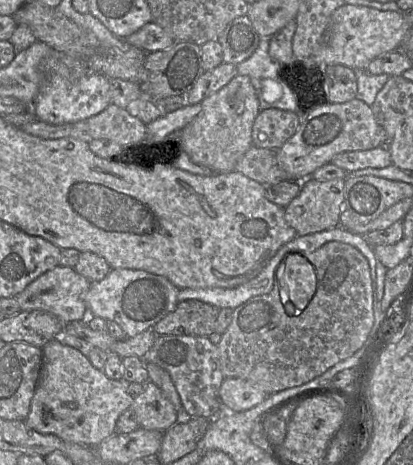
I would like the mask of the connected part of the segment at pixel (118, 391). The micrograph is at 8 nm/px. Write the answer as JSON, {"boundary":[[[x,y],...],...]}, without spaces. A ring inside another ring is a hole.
{"boundary":[[[60,337],[47,342],[42,347],[42,353],[39,381],[31,400],[30,412],[24,420],[26,426],[41,434],[53,434],[62,440],[87,447],[95,447],[116,433],[117,419],[131,408],[134,401],[126,383],[108,378],[80,351],[65,345]]]}

